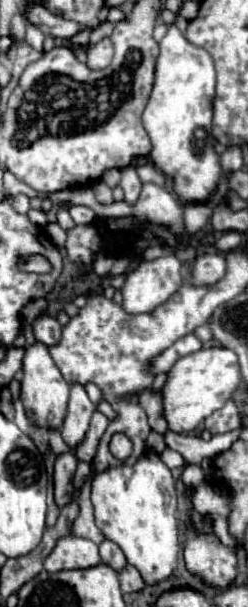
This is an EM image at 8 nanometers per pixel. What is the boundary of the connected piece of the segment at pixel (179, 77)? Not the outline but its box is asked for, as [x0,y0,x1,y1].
[143,26,221,204]

